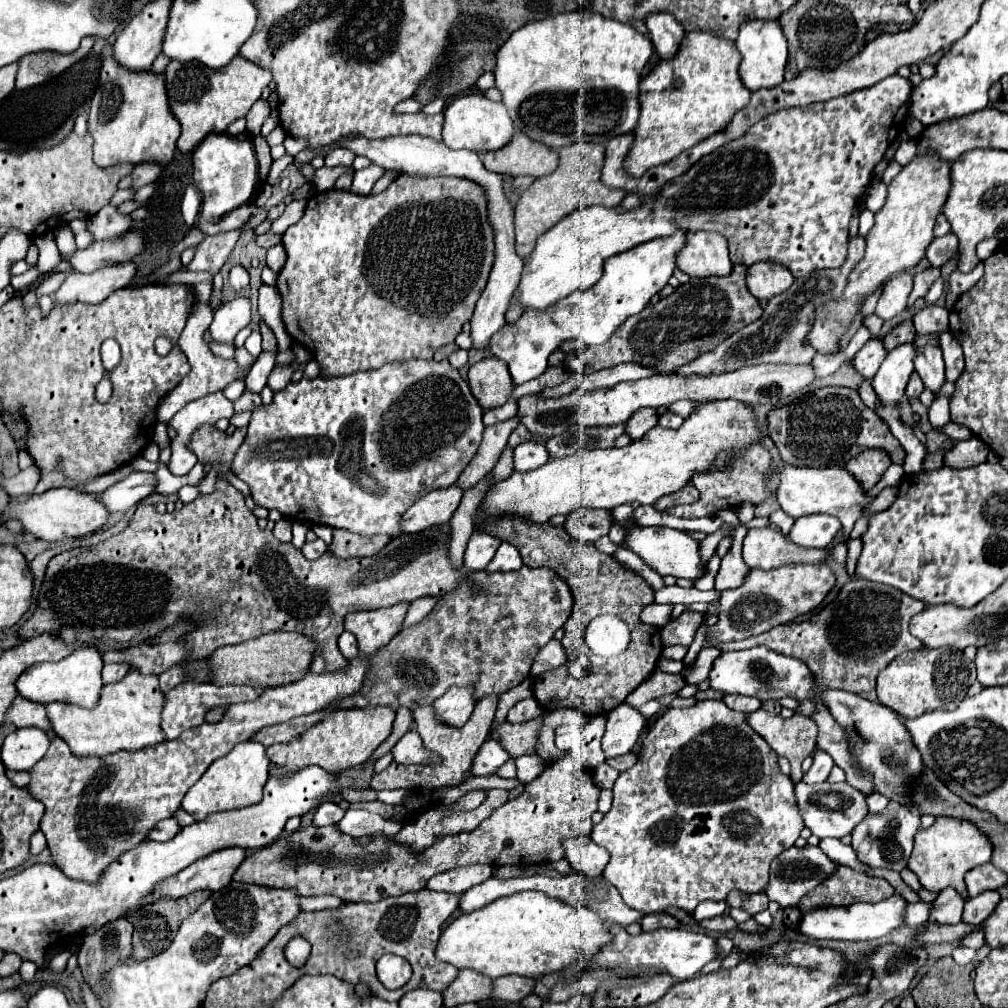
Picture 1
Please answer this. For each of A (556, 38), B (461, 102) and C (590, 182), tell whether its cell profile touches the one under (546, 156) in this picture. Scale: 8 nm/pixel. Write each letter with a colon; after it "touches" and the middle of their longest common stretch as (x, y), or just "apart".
A: touches (536, 140)
B: touches (502, 146)
C: touches (553, 171)

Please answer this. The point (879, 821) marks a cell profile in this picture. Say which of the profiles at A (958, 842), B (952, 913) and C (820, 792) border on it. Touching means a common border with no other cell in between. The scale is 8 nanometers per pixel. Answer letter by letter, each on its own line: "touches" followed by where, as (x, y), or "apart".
A: touches (913, 846)
B: apart
C: touches (859, 822)

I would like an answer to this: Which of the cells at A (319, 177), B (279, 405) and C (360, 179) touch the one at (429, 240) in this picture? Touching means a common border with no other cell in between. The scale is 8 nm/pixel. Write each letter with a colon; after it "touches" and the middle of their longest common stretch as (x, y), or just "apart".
A: touches (323, 191)
B: touches (375, 368)
C: touches (359, 193)

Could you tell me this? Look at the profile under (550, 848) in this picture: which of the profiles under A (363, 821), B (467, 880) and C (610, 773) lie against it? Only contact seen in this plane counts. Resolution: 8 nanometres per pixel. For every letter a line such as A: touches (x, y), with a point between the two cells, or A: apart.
A: touches (344, 833)
B: touches (460, 866)
C: touches (593, 780)

